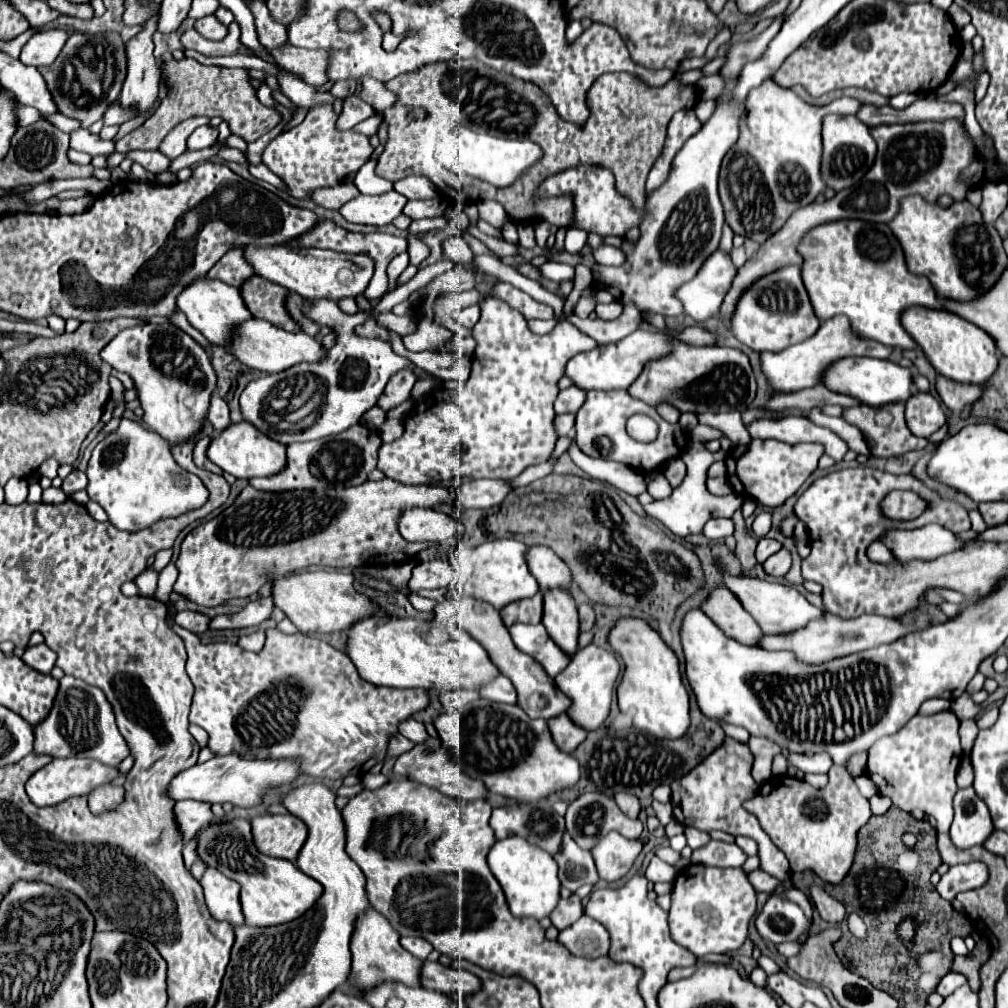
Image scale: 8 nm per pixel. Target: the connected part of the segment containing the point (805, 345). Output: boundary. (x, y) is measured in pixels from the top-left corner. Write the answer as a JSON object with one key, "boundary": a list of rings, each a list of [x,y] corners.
{"boundary":[[[834,317],[834,319],[824,321],[812,337],[808,337],[796,345],[790,345],[778,353],[762,351],[760,367],[762,367],[762,373],[768,381],[768,385],[772,387],[772,391],[792,393],[792,391],[800,391],[806,387],[822,385],[826,369],[844,357],[886,359],[888,355],[890,355],[890,347],[876,343],[876,341],[862,341],[862,337],[854,337],[854,333],[850,333],[850,323],[846,321],[846,317]]]}

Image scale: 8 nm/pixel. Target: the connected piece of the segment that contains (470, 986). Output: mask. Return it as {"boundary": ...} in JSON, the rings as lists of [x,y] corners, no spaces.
{"boundary":[[[424,961],[422,965],[422,985],[426,989],[434,989],[446,995],[474,995],[482,989],[482,981],[468,973],[458,971],[454,967],[444,967],[440,963]]]}

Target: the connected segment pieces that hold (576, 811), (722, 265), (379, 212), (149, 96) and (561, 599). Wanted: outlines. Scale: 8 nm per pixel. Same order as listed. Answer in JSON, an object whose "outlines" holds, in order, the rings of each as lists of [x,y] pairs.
{"outlines":[[[[584,793],[580,795],[566,813],[566,831],[574,837],[574,841],[582,847],[582,849],[592,849],[596,845],[596,839],[606,835],[608,831],[618,831],[628,839],[638,839],[642,833],[642,821],[640,819],[630,819],[626,817],[618,805],[614,803],[612,797],[608,797],[606,793]]],[[[716,249],[702,263],[696,277],[676,289],[676,297],[682,301],[684,313],[696,321],[706,321],[716,315],[736,273],[738,269],[734,267],[730,253]]],[[[388,191],[382,195],[358,195],[352,201],[340,207],[340,213],[350,223],[362,225],[388,225],[392,223],[404,209],[408,199],[396,191]]],[[[154,13],[144,25],[142,31],[126,41],[126,59],[128,59],[128,73],[122,87],[122,103],[134,105],[138,101],[138,115],[148,111],[158,99],[158,81],[160,81],[160,65],[158,59],[152,55],[154,43],[152,35],[158,29],[160,13]]],[[[552,589],[550,593],[544,593],[542,625],[564,653],[576,653],[580,623],[578,609],[570,593],[562,593],[562,589]]]]}

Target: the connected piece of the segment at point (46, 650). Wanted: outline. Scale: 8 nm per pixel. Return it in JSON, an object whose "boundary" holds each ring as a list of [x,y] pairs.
{"boundary":[[[32,645],[24,651],[24,663],[38,673],[50,673],[56,663],[56,653],[48,645]]]}

